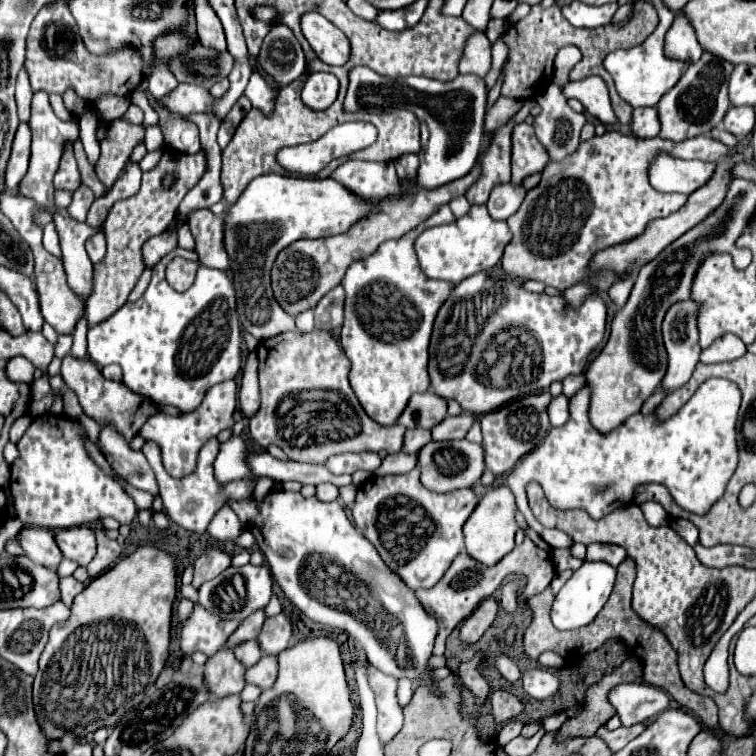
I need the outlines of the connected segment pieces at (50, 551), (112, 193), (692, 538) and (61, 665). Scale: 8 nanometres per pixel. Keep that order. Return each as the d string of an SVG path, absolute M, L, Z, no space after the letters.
M22 527L16 535L16 543L24 549L24 555L38 565L44 565L48 569L56 569L62 561L60 549L56 547L54 535L48 529L40 527Z
M126 161L126 165L122 167L118 181L114 183L114 187L106 193L106 215L110 211L110 207L116 203L116 199L126 199L132 197L138 189L140 189L140 177L142 177L142 169L138 167L138 163L134 161Z
M674 519L672 523L670 523L670 527L688 543L688 545L696 545L698 543L698 535L700 535L700 531L698 531L698 527L696 525L692 525L690 521L686 521L686 519Z
M142 545L138 547L134 553L130 553L128 557L120 559L114 567L110 567L108 571L104 571L100 577L92 579L90 585L74 599L72 603L72 615L70 619L60 627L54 627L50 633L50 641L40 657L40 669L34 677L34 711L38 717L38 723L44 731L46 737L54 737L60 739L64 735L64 731L76 735L76 737L84 737L86 733L94 733L100 727L108 727L108 725L116 725L120 721L120 717L124 717L124 713L132 707L136 707L142 699L144 699L144 689L154 683L160 675L160 671L164 669L168 657L170 657L170 625L172 625L172 605L176 601L176 561L172 555L168 555L166 551L154 547L154 545Z

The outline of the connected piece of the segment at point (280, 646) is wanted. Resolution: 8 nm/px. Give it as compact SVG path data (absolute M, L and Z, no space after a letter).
M278 613L276 617L268 617L262 633L258 637L258 643L262 647L262 651L270 653L270 655L278 655L280 651L284 651L290 643L292 637L292 621L288 613Z

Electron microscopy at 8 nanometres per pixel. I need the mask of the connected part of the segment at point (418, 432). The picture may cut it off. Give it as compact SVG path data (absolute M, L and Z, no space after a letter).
M410 429L404 435L404 451L418 453L430 441L432 441L432 433L428 429Z

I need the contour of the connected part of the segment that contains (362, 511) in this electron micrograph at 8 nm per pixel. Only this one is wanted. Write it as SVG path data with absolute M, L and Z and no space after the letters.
M418 469L404 475L372 477L358 487L352 507L352 517L360 533L410 589L432 587L442 579L452 559L464 549L462 527L480 501L472 489L452 493L428 491L418 477Z

